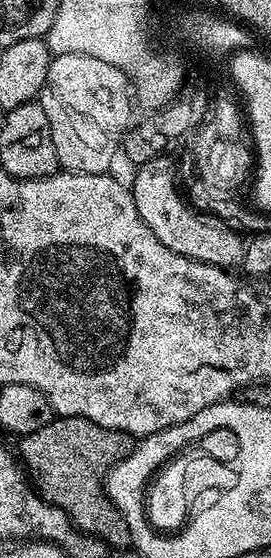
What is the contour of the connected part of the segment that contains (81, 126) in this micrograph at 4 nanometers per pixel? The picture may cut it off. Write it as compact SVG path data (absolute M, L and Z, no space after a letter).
M57 53L53 56L50 67L46 71L46 83L42 87L38 100L42 111L46 111L46 119L50 119L50 135L54 139L54 151L56 152L59 168L70 173L108 173L111 170L112 160L115 159L116 153L118 157L118 154L121 152L124 134L128 132L130 122L133 120L132 105L134 106L134 101L130 96L130 82L127 75L110 63L102 63L102 59L94 59L94 55Z

